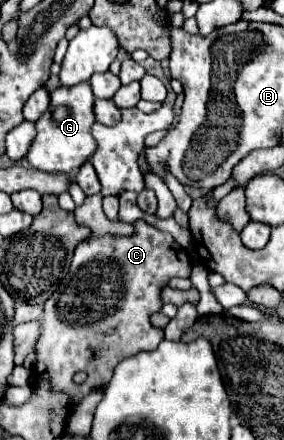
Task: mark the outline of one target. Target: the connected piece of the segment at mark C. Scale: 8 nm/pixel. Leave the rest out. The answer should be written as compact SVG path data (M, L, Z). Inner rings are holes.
M139 219L133 223L135 231L133 235L103 235L97 239L89 239L77 245L69 273L63 277L57 291L45 301L45 313L41 321L41 335L35 345L35 369L33 383L49 381L51 389L57 393L65 393L71 397L71 405L79 403L85 395L89 395L93 389L105 389L113 365L117 365L121 359L135 355L137 351L153 351L163 341L163 329L153 327L149 317L157 311L161 311L161 289L173 279L173 277L189 277L191 275L191 259L181 249L181 245L169 235L159 231L157 227L149 225L147 221ZM77 371L87 373L87 381L77 385L73 383L73 375Z

